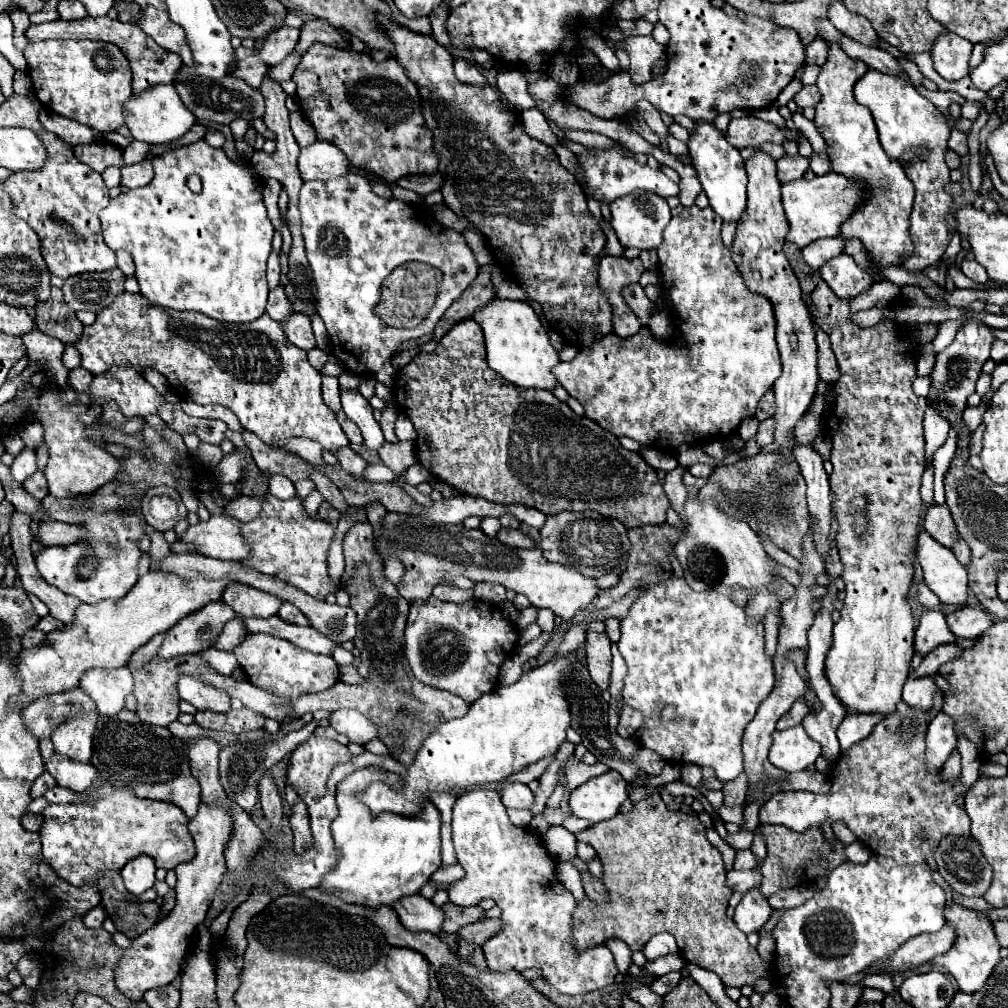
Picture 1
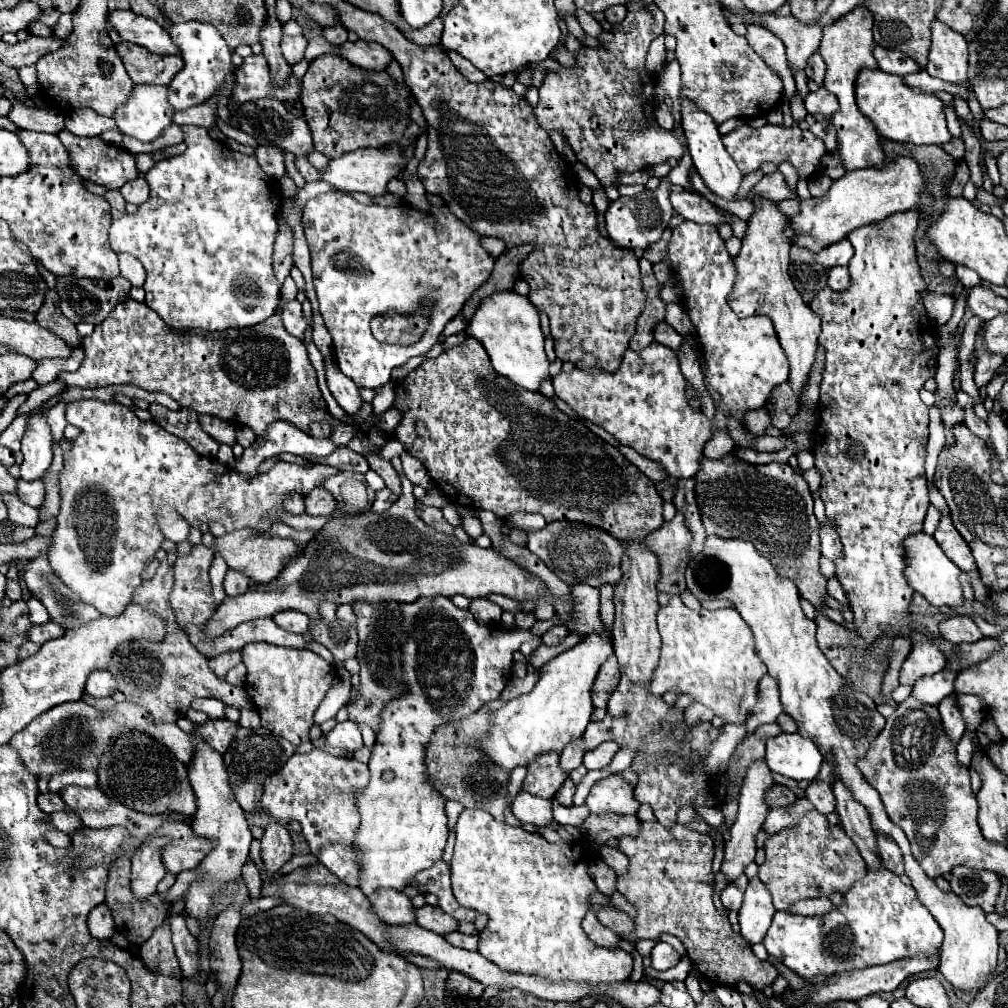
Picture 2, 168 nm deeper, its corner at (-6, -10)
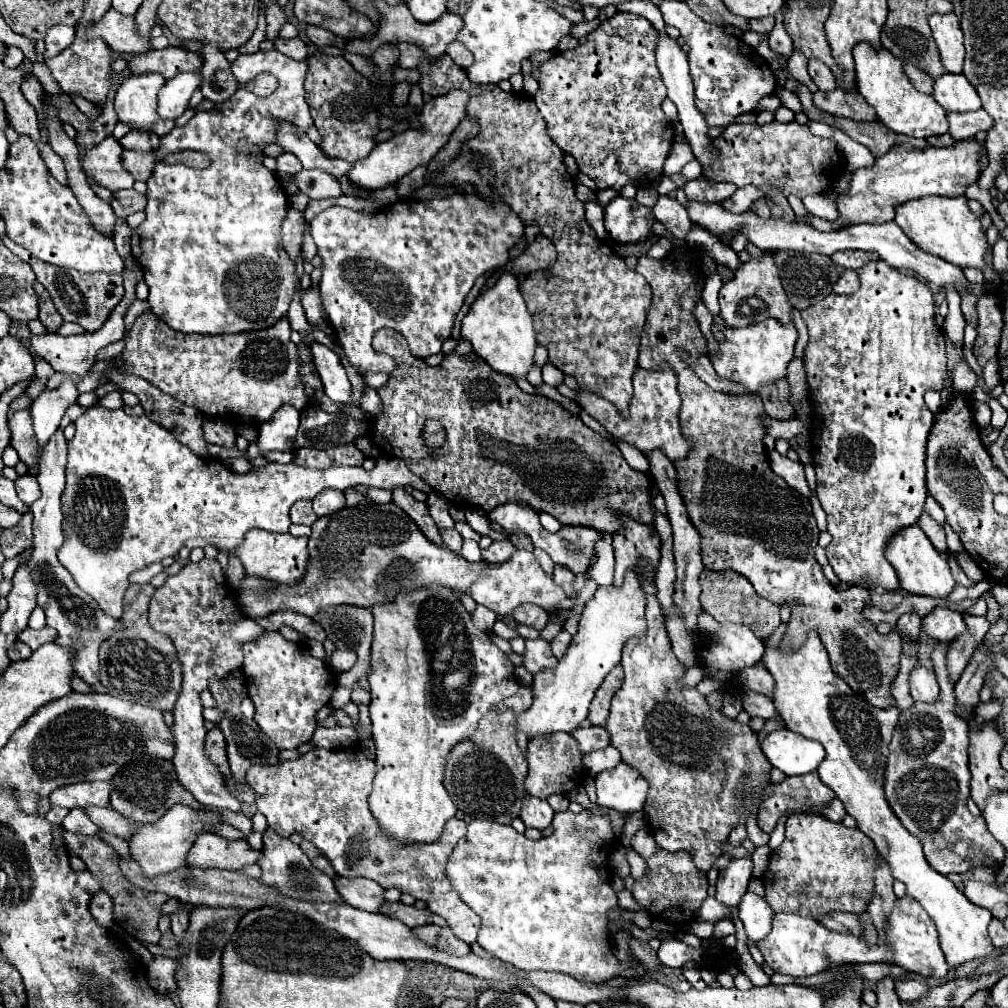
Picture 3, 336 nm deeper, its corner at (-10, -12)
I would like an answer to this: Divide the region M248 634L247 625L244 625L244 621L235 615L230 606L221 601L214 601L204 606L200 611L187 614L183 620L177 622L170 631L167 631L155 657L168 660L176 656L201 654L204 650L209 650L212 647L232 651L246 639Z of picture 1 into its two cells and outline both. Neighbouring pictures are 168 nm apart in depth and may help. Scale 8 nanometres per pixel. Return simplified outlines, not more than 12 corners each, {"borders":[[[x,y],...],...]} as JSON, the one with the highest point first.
{"borders":[[[221,601],[187,614],[165,633],[155,657],[214,647],[235,616]],[[237,616],[224,625],[214,647],[232,651],[246,639],[247,625]]]}

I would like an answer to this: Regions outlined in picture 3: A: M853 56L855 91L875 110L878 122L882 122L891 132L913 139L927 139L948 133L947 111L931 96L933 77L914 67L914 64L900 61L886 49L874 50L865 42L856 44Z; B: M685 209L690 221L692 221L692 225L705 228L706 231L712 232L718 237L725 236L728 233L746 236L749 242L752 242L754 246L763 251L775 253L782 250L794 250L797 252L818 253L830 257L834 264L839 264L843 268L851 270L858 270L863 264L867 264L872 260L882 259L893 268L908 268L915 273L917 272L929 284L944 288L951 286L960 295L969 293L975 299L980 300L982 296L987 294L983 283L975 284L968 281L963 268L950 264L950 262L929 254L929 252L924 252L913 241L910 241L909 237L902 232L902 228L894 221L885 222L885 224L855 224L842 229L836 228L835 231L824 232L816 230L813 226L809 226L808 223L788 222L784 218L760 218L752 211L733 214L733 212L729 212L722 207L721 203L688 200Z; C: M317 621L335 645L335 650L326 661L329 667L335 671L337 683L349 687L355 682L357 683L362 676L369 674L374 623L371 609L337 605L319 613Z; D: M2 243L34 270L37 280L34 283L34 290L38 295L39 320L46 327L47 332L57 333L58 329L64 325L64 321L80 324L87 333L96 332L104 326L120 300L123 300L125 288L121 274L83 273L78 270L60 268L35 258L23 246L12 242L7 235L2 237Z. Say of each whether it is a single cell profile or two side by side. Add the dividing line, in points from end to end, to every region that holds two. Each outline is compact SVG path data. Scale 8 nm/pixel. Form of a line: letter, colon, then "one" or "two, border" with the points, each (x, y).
A: two, border (903, 61), (901, 63), (902, 71), (907, 79), (918, 90), (930, 95)
B: two, border (829, 256), (835, 251), (850, 248), (872, 251), (879, 258)
C: two, border (335, 649), (338, 647), (348, 647), (357, 656), (352, 667), (336, 675)
D: two, border (37, 280), (49, 293), (53, 305), (65, 320)

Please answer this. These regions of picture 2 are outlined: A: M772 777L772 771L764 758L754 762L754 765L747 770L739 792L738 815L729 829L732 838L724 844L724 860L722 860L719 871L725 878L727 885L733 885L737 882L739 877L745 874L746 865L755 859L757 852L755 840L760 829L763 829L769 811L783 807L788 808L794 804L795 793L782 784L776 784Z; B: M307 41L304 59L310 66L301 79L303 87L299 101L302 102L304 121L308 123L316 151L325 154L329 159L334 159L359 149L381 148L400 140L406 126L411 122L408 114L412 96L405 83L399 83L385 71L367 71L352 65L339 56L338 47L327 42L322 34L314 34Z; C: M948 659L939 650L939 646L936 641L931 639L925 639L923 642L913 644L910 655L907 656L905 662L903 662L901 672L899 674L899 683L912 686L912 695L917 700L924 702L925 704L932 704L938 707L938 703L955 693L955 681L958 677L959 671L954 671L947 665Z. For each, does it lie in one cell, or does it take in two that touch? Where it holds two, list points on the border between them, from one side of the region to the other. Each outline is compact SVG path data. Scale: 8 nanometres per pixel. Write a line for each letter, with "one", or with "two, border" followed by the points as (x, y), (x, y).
A: two, border (775, 783), (764, 794), (768, 811)
B: two, border (338, 55), (330, 52), (323, 53), (309, 63)
C: two, border (946, 666), (936, 673), (920, 678), (913, 686)

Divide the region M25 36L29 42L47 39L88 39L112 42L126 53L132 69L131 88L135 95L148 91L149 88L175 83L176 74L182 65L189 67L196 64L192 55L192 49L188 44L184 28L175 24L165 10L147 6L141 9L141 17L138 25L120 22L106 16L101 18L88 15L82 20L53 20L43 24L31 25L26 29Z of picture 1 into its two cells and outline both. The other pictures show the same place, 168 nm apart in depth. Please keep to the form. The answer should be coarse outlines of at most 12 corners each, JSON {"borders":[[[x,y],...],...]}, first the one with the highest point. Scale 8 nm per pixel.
{"borders":[[[141,9],[138,26],[161,48],[196,64],[184,28],[167,11]],[[107,15],[31,25],[29,42],[101,40],[126,53],[135,95],[175,83],[181,56]]]}

